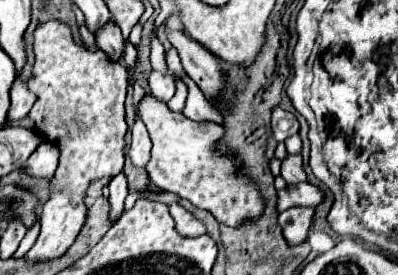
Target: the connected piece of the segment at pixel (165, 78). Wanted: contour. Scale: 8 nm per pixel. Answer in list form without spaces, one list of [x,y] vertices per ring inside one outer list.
[[[153,71],[149,77],[149,89],[157,99],[169,101],[175,95],[175,79],[177,79],[177,75],[171,71],[167,71],[167,73]]]

